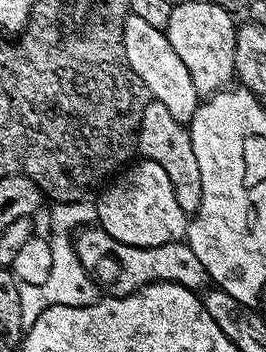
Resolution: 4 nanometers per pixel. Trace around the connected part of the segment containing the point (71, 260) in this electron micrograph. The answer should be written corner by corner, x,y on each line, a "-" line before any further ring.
93,201
59,202
53,207
55,210
50,214
50,226
54,234
49,235
50,247
52,248
52,272
44,284
19,285
20,312
22,313
22,325
29,328
49,306
90,306
99,301
100,287
90,274
80,264
80,260
74,251
72,232
79,228
86,228
95,221
96,206

